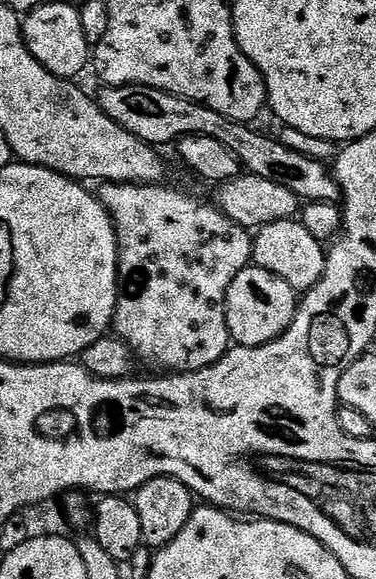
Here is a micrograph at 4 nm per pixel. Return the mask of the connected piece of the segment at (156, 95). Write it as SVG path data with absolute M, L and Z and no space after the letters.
M107 86L96 94L98 107L101 108L120 128L128 128L132 136L144 140L155 148L163 148L177 143L180 138L188 136L212 136L219 144L224 144L228 152L238 157L238 165L245 173L264 176L264 180L272 180L272 184L284 184L303 203L332 202L341 203L342 190L334 179L331 167L325 161L309 158L292 148L288 148L277 137L269 138L253 125L236 120L228 120L228 116L220 116L220 112L212 112L204 102L193 102L187 98L178 98L156 88L147 86Z

